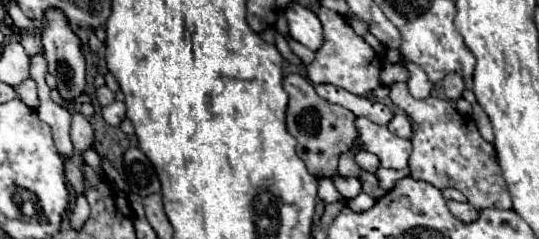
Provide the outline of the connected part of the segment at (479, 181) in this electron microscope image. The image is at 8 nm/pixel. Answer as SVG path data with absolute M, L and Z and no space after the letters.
M404 83L390 85L390 99L416 125L412 133L414 149L410 155L410 177L416 181L426 181L438 189L454 187L466 195L474 209L512 209L510 191L496 161L496 149L480 137L476 123L470 117L460 115L450 101L438 97L428 97L422 101L414 99Z

